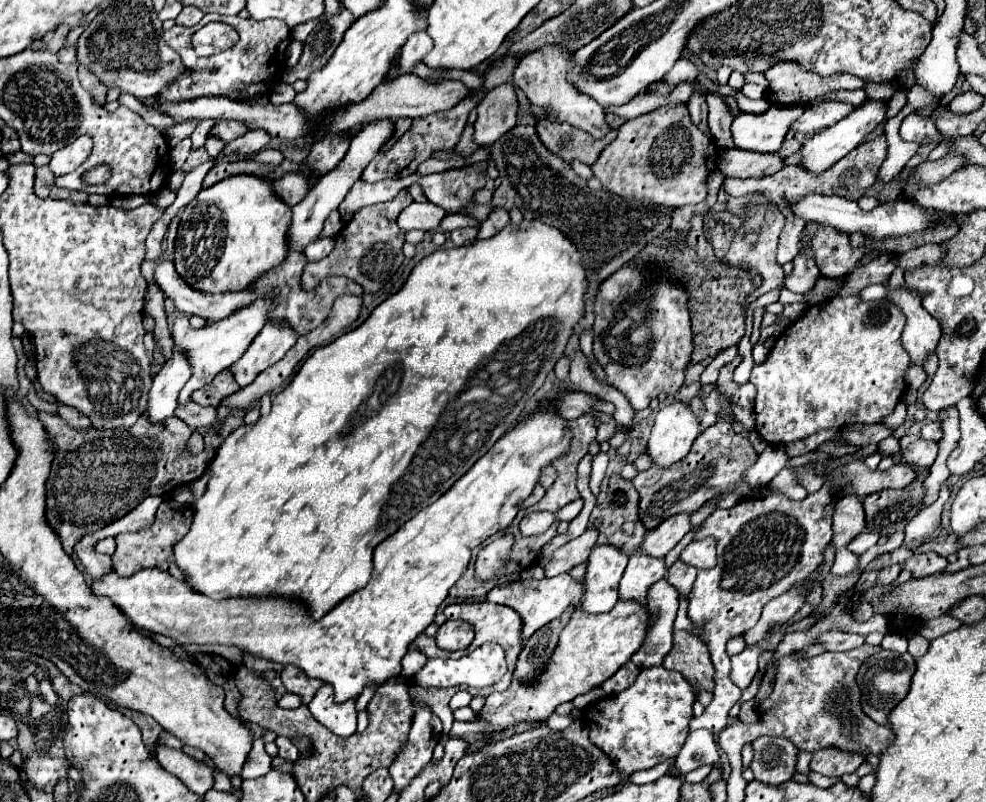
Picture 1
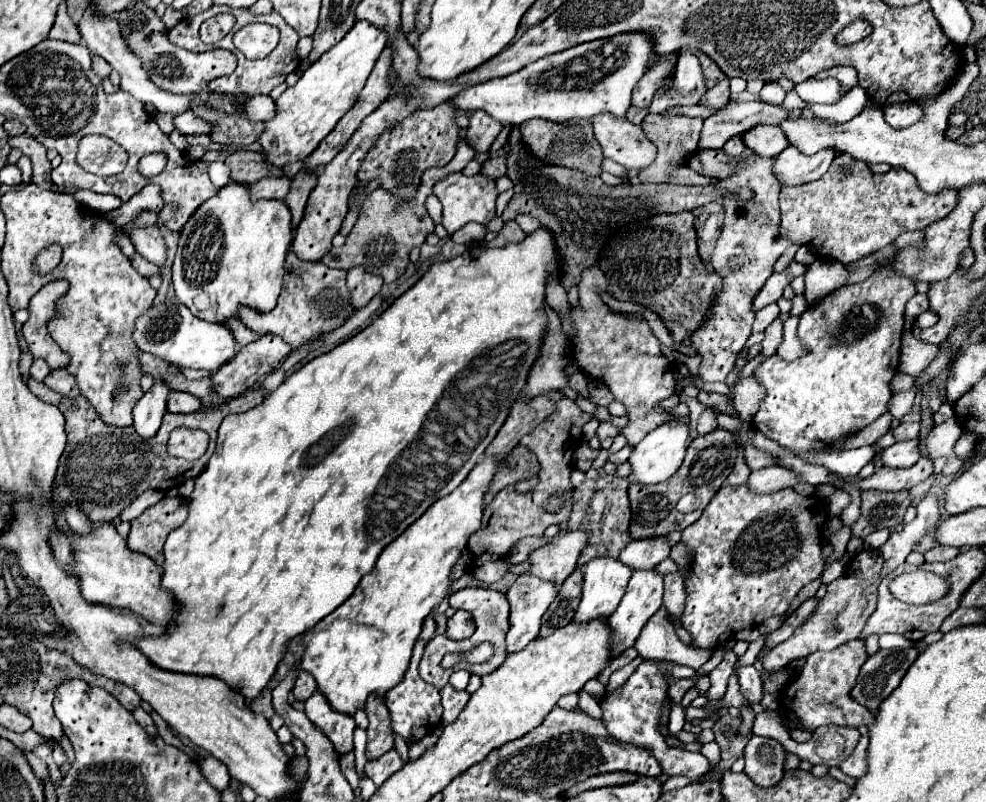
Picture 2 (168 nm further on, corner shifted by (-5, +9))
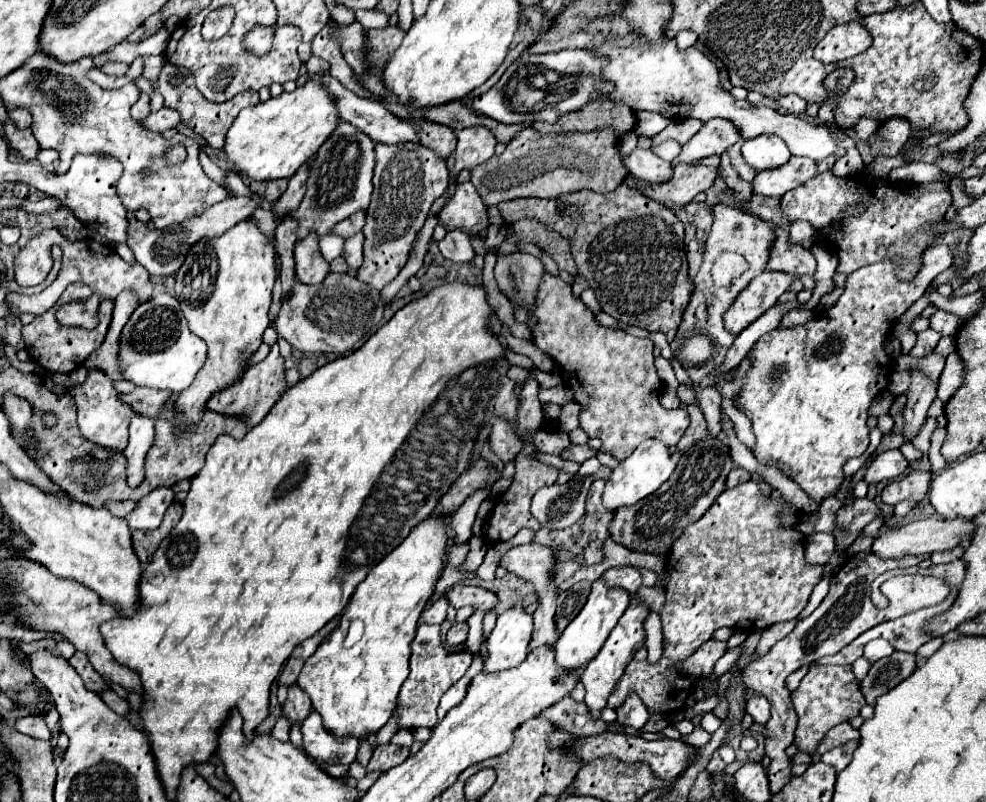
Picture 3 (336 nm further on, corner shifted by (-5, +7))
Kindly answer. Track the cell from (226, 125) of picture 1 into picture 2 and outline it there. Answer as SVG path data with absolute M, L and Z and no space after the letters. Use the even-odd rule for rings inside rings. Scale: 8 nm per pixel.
M186 109L184 113L176 115L176 117L174 117L174 127L176 127L180 133L184 133L184 135L190 135L190 133L194 133L194 135L208 133L208 123L204 123L204 121L198 119L198 117L194 117L192 109Z

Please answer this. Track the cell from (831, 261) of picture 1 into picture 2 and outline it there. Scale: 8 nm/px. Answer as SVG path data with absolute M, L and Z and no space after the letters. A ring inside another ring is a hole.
M840 153L834 157L832 167L818 179L800 187L784 187L780 191L780 213L782 213L782 229L786 231L788 239L796 245L814 247L816 253L824 259L852 263L862 257L868 257L882 247L890 245L900 233L912 229L924 229L940 219L944 219L956 207L956 191L942 191L942 193L924 193L916 178L901 167L892 167L885 174L872 173L866 163L854 161L846 163L846 155Z

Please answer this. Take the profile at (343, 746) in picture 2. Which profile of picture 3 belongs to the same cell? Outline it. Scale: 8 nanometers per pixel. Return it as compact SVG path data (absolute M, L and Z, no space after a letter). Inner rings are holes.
M310 711L310 715L302 723L302 735L304 735L304 749L310 757L316 761L328 761L328 763L344 763L350 765L356 759L358 753L358 739L356 737L344 737L344 741L336 741L328 729L324 729L320 721L320 713Z

